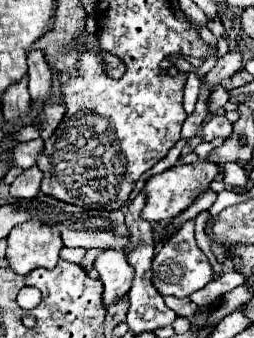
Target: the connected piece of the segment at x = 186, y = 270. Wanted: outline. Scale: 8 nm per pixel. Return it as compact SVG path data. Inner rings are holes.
M188 220L180 226L180 230L162 246L162 250L152 260L152 284L162 296L176 296L186 298L192 292L204 288L208 282L214 280L212 266L204 252L194 242L194 222Z

